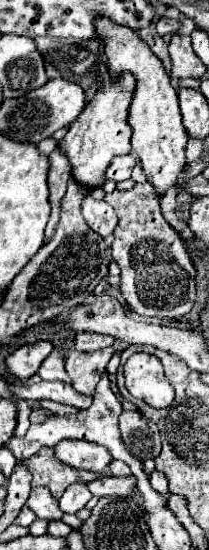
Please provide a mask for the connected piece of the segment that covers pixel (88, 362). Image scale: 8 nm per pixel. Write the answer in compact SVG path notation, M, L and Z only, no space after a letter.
M114 347L90 351L90 353L80 353L72 349L70 355L66 357L66 371L74 381L74 389L82 395L92 395L112 355L114 355Z

